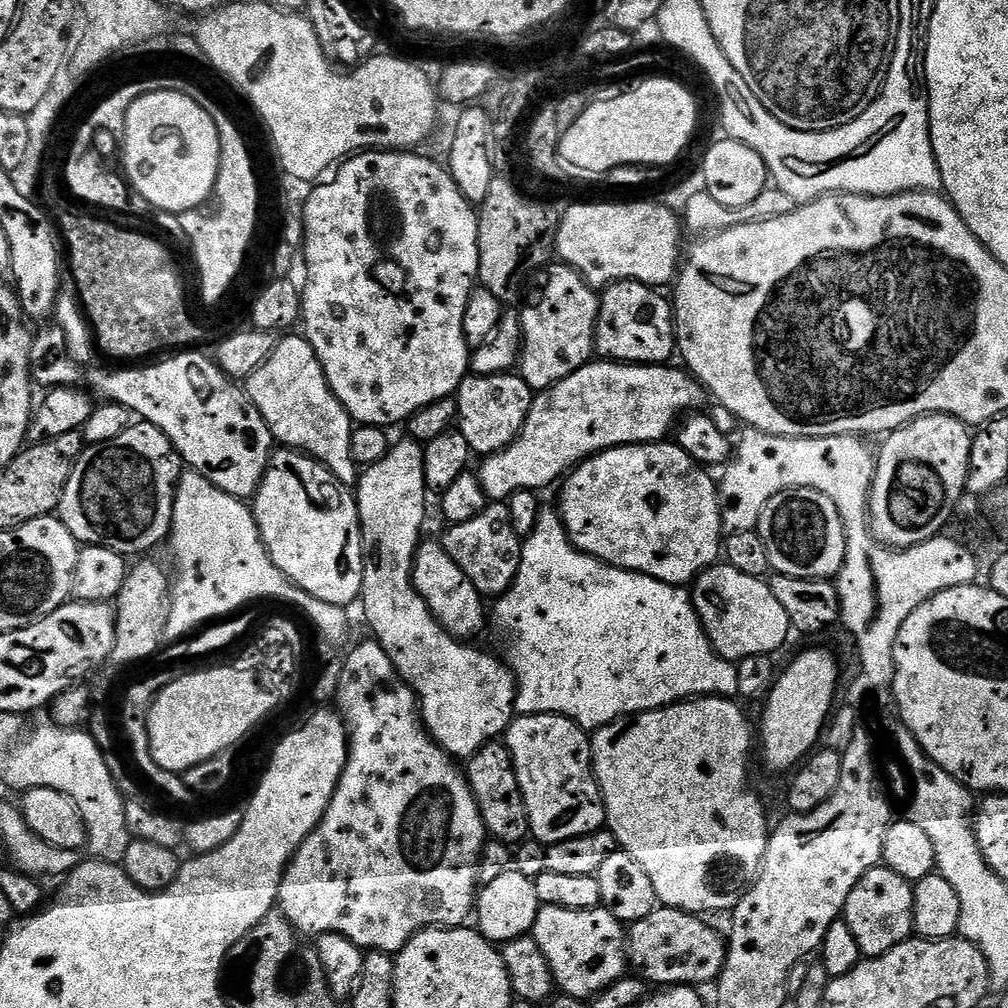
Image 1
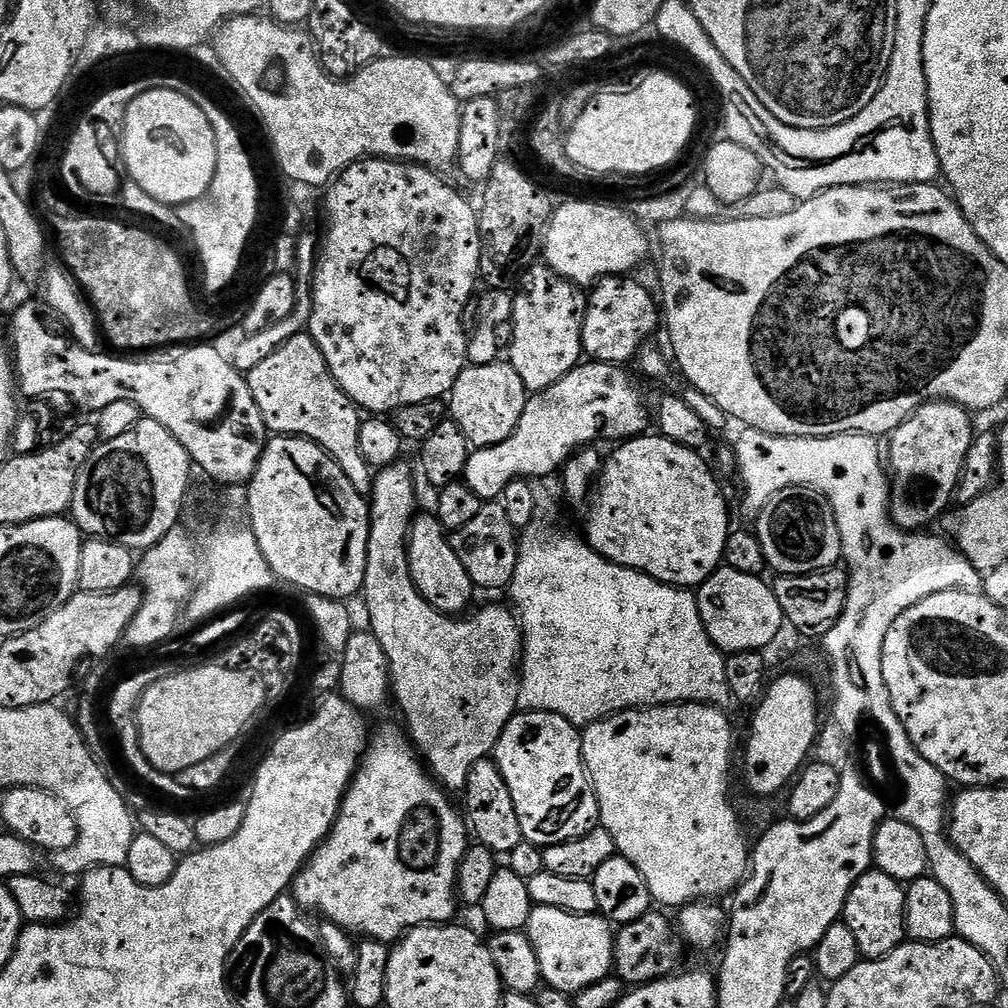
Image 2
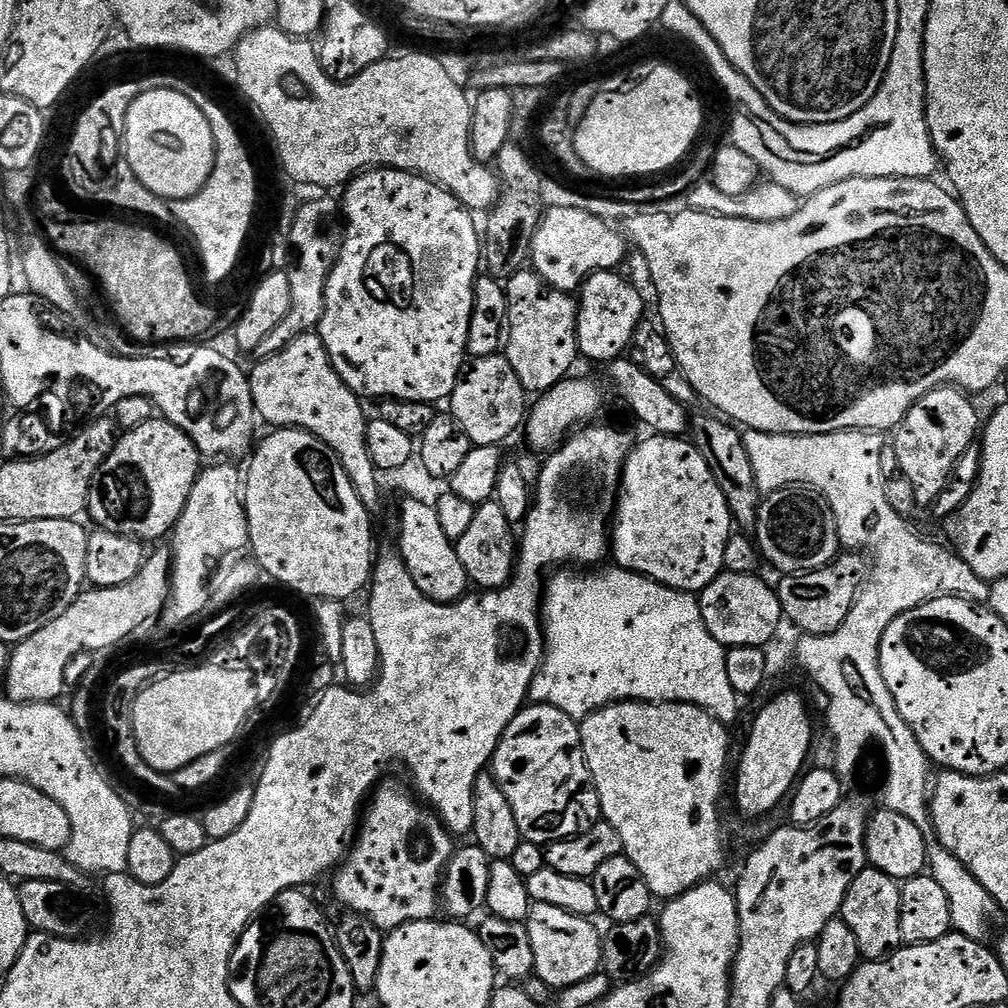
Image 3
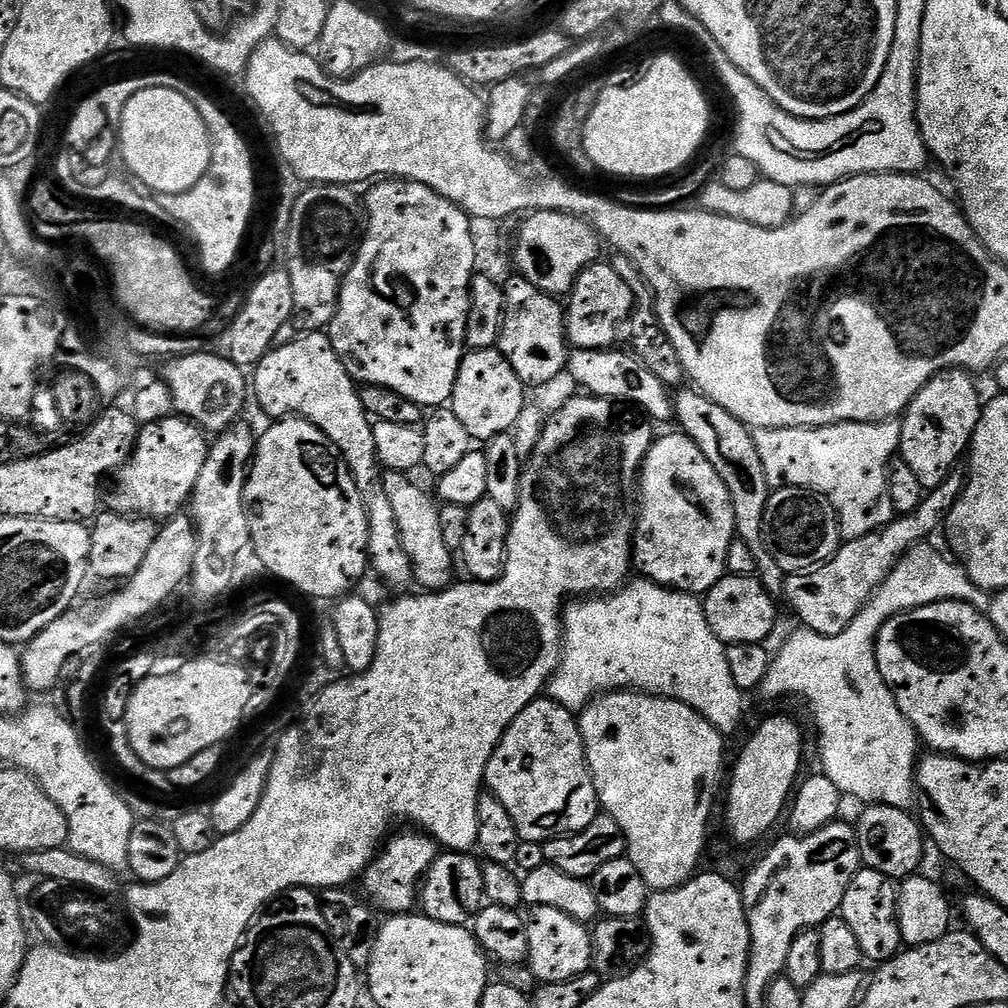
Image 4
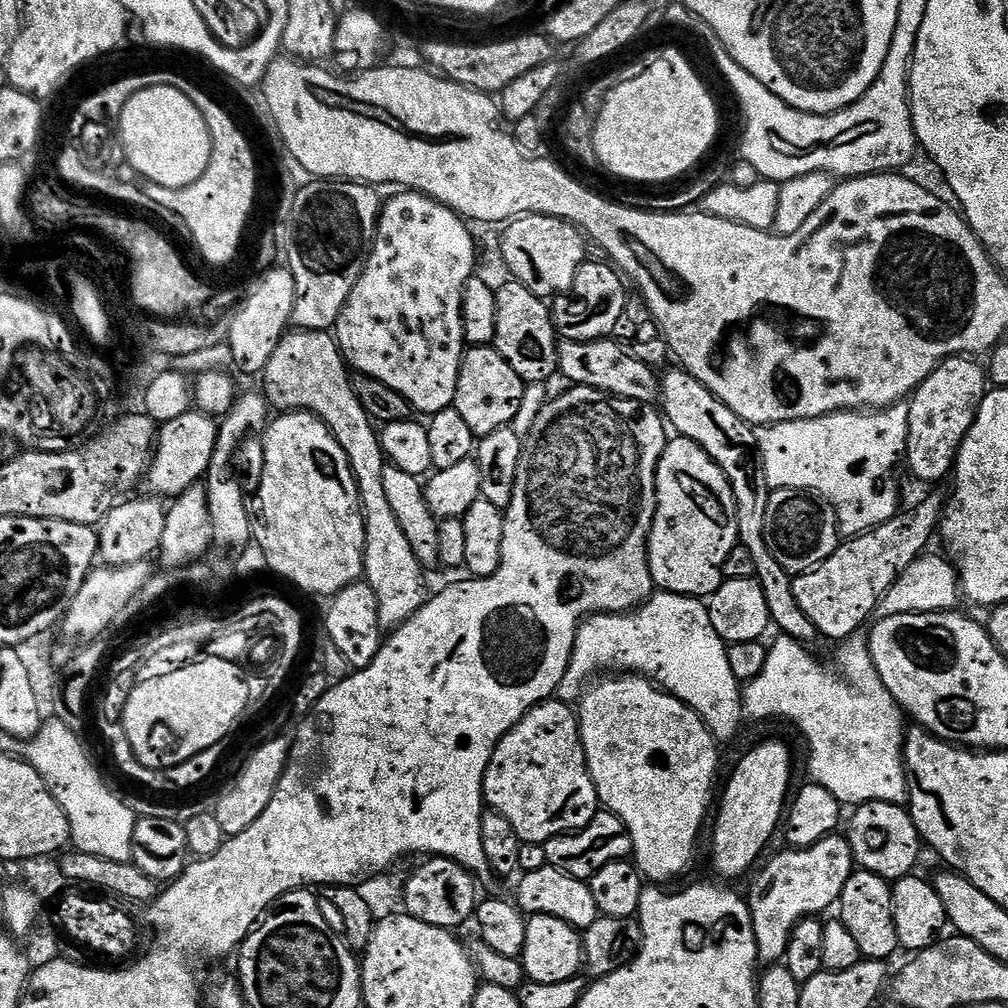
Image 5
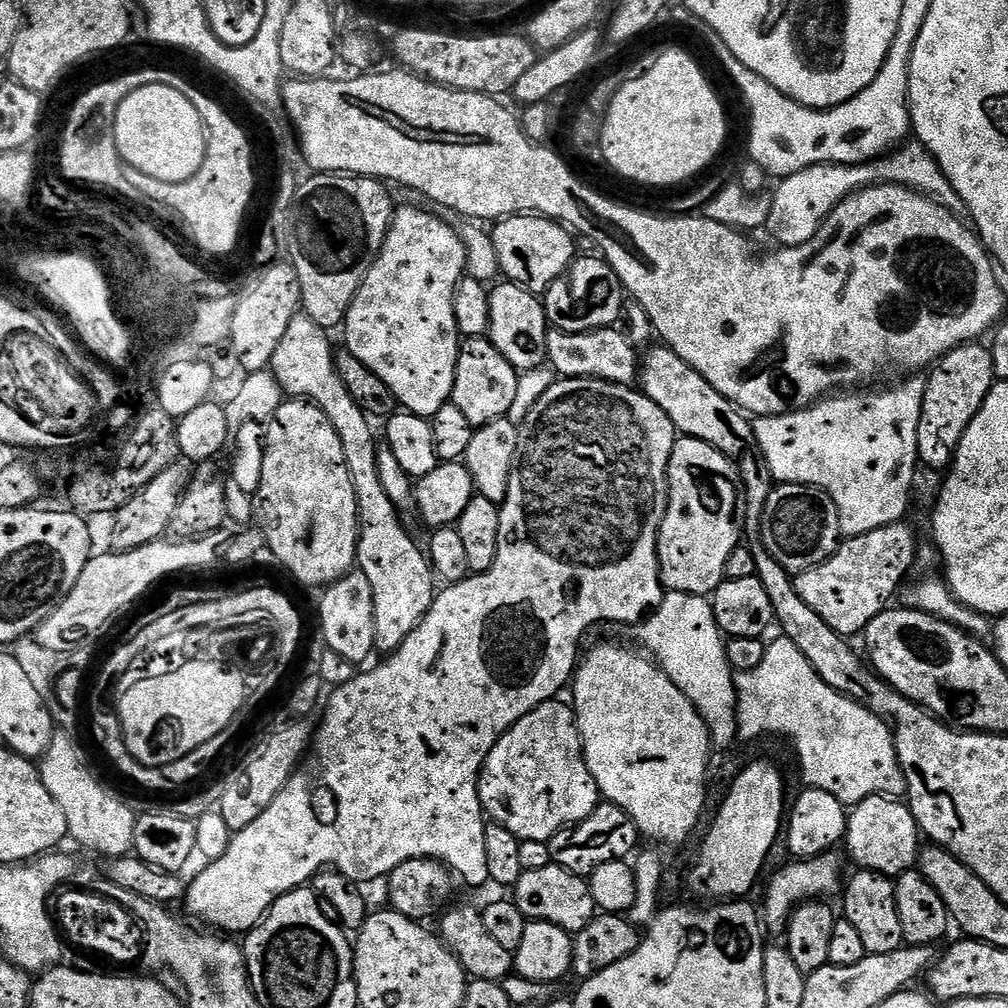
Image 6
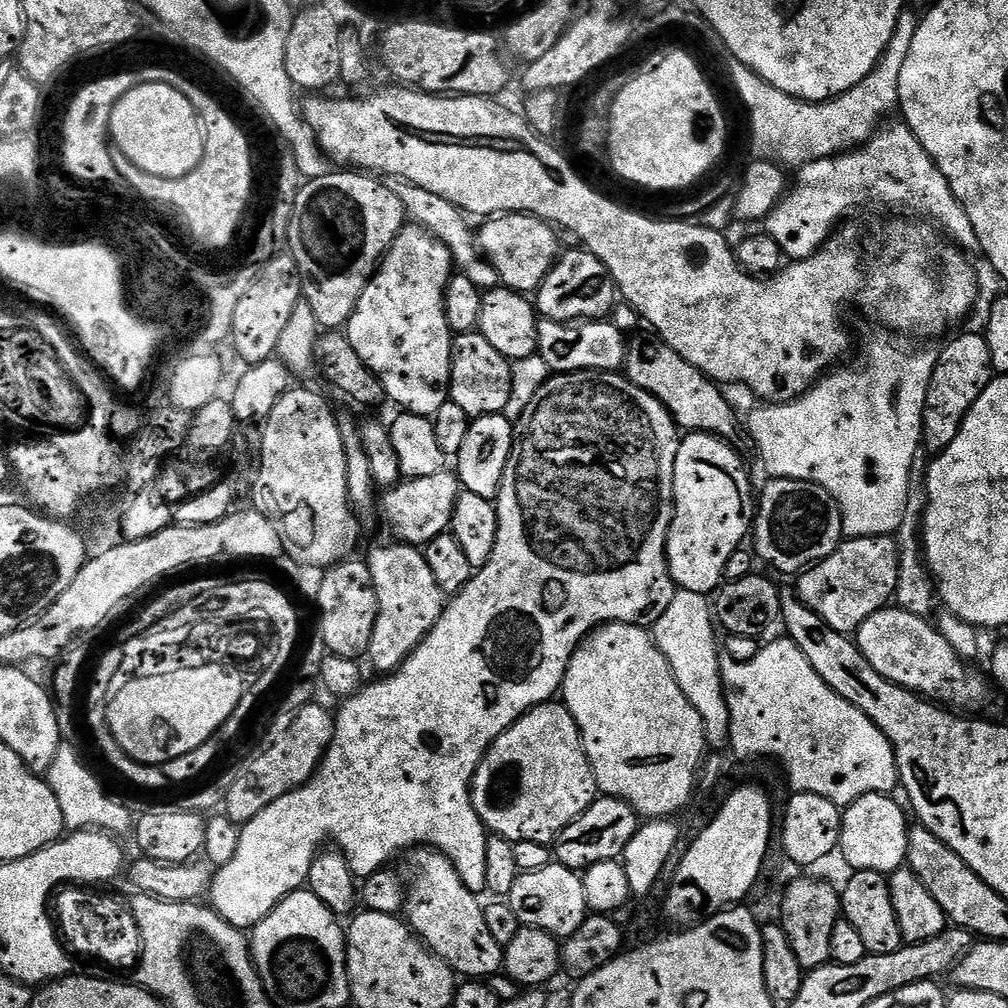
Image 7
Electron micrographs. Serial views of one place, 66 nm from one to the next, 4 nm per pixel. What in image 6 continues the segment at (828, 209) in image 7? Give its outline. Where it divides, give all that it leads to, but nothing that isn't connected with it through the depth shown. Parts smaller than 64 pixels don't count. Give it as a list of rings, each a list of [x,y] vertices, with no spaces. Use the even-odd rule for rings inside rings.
[[[908,142],[867,164],[819,164],[783,177],[777,183],[780,185],[777,186],[776,193],[770,196],[766,232],[780,246],[805,244],[814,238],[820,223],[834,210],[836,204],[841,204],[847,196],[862,188],[881,182],[903,184],[906,188],[927,194],[946,208],[956,210],[961,207],[956,192],[942,174],[935,158],[924,149],[923,144]]]

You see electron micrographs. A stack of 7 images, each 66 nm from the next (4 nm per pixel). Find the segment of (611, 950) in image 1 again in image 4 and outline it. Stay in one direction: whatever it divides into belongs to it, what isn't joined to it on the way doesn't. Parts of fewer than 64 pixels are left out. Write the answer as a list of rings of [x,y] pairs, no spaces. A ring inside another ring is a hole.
[[[550,906],[532,908],[529,913],[526,919],[530,950],[526,963],[540,984],[566,982],[592,968],[592,934],[581,921],[570,918],[562,914],[562,910],[554,910]]]

